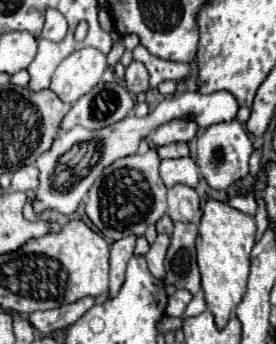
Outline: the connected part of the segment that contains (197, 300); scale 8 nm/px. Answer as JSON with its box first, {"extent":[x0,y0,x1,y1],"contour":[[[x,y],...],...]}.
{"extent":[185,295,207,317],"contour":[[[199,295],[199,297],[193,297],[193,301],[187,305],[187,309],[185,309],[185,315],[187,315],[187,317],[193,317],[193,315],[199,315],[199,313],[203,313],[205,309],[207,309],[207,303],[205,303],[203,295]]]}

